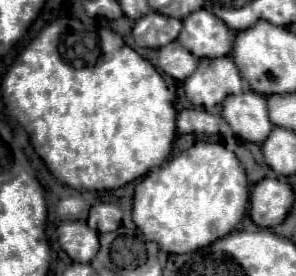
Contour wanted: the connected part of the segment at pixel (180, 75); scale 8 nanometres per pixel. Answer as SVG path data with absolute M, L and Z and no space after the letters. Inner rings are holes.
M171 42L159 50L159 68L179 82L187 80L195 72L197 62L199 60L191 52L185 52L179 42Z

